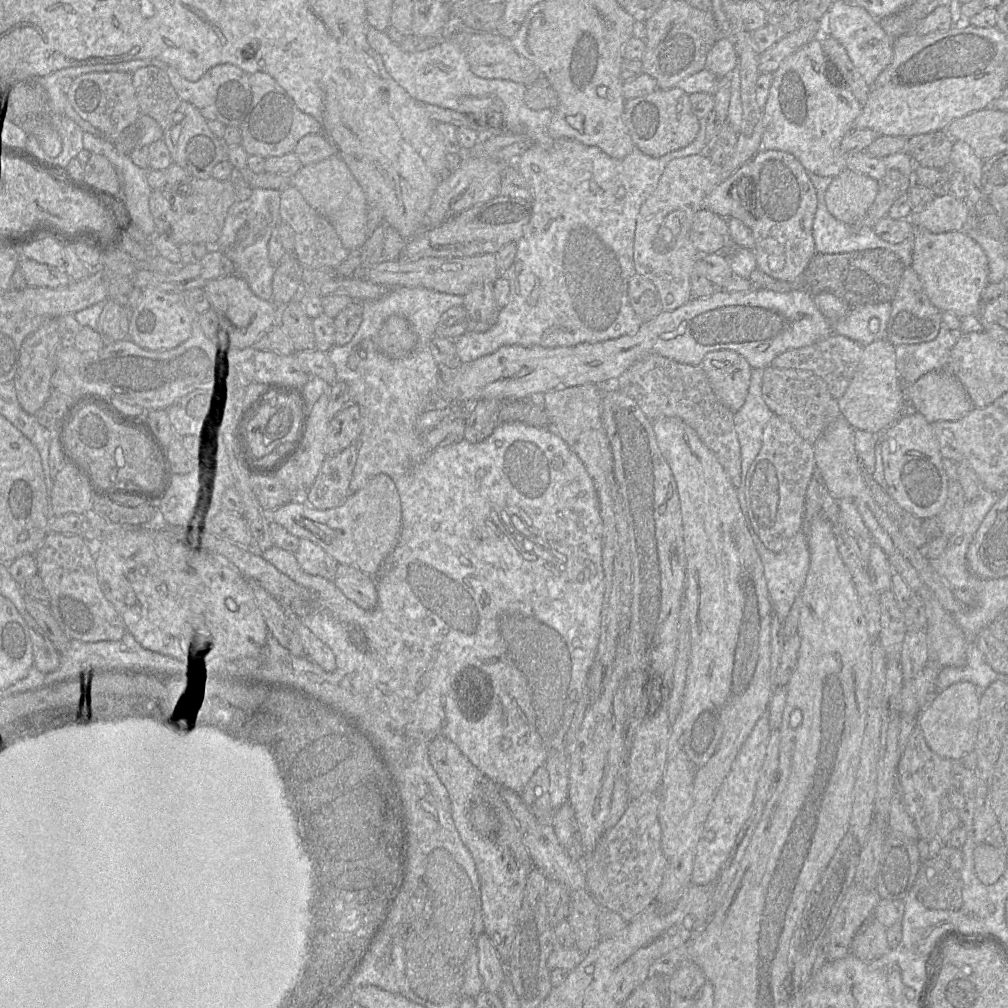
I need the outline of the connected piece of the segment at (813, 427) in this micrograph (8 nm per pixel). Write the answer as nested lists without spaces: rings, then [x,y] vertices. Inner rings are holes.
[[[767,366],[762,377],[762,396],[770,410],[789,422],[807,442],[814,444],[826,428],[840,415],[838,400],[829,392],[825,381],[811,371]]]

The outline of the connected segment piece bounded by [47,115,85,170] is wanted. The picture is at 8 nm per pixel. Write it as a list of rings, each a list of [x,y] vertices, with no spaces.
[[[51,115],[50,123],[61,137],[63,149],[58,157],[48,156],[47,161],[68,170],[67,166],[70,161],[77,158],[79,153],[85,149],[83,144],[84,131],[74,121],[63,115]]]

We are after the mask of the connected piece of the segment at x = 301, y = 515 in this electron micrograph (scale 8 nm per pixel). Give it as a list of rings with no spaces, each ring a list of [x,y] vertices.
[[[386,474],[371,478],[339,507],[318,510],[303,499],[297,499],[275,510],[265,511],[265,516],[270,523],[281,525],[299,539],[315,543],[339,564],[373,577],[381,563],[395,550],[402,529],[400,497],[394,481]]]

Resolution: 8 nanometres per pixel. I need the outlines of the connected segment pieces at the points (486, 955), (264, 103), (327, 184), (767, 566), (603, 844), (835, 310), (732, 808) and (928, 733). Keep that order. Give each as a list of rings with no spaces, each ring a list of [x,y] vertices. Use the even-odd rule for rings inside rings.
[[[484,932],[477,939],[478,970],[484,990],[499,993],[506,977],[506,965],[501,961],[495,947]]]
[[[255,72],[249,75],[252,92],[250,110],[239,126],[241,145],[248,155],[263,158],[278,157],[294,151],[301,138],[321,132],[319,122],[301,111],[287,92],[267,73]]]
[[[340,156],[302,166],[293,176],[293,185],[312,208],[330,221],[346,249],[362,248],[367,240],[369,204],[360,184]]]
[[[747,525],[747,527],[751,531],[751,537],[756,542],[755,547],[763,564],[764,576],[769,590],[774,617],[776,617],[782,624],[804,587],[809,570],[810,551],[806,534],[804,531],[799,532],[791,538],[787,547],[783,551],[773,552],[763,544],[751,525]]]
[[[659,793],[630,800],[618,823],[604,832],[594,851],[584,856],[582,860],[587,890],[601,908],[618,913],[628,923],[654,903],[667,868],[667,860],[661,847],[662,831],[658,815],[659,805]]]
[[[829,292],[819,293],[813,296],[813,299],[831,324],[832,334],[846,336],[863,347],[885,339],[891,303],[850,307],[843,299]]]
[[[767,711],[757,721],[750,735],[741,746],[727,777],[714,799],[696,847],[691,876],[693,884],[706,885],[715,883],[723,864],[730,855],[740,830],[751,814],[756,784],[764,763],[770,736],[771,729]]]
[[[962,681],[935,694],[921,711],[918,723],[928,747],[934,753],[952,761],[959,761],[974,750],[976,743],[979,724],[979,693],[976,686],[969,681]]]

